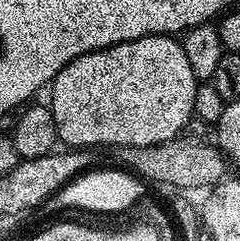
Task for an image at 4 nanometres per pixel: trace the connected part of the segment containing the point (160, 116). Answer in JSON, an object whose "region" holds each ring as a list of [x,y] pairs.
{"region":[[[146,35],[78,55],[49,84],[49,106],[57,125],[58,142],[71,149],[95,149],[98,143],[108,143],[111,147],[122,149],[148,147],[178,139],[184,134],[183,126],[192,122],[196,86],[197,80],[185,58],[182,42],[169,35]]]}

